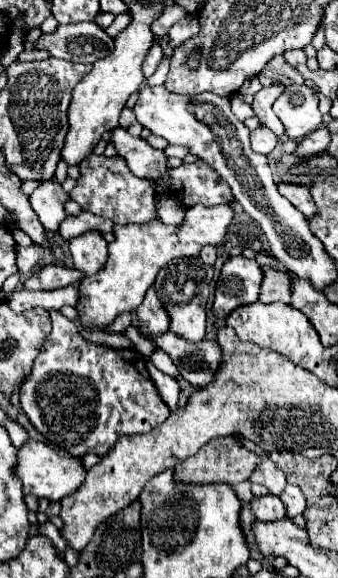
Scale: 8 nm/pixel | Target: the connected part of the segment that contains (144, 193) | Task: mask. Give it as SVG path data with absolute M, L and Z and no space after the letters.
M89 154L81 166L81 176L77 178L77 186L71 190L71 198L87 212L109 218L115 224L133 224L133 222L151 222L157 220L155 200L157 188L149 180L141 180L131 174L125 160L121 156L105 156L105 154Z

